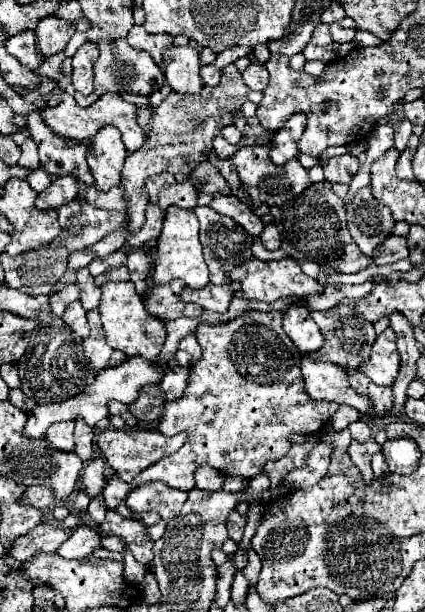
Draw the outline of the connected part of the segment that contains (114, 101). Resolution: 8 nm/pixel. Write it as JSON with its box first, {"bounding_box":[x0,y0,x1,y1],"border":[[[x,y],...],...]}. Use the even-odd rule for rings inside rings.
{"bounding_box":[40,95,140,153],"border":[[[66,95],[62,99],[62,103],[58,103],[56,107],[44,107],[40,111],[44,123],[48,123],[48,127],[56,133],[56,135],[62,135],[62,137],[70,137],[70,139],[90,139],[100,127],[104,125],[114,125],[120,129],[122,133],[122,141],[126,145],[126,149],[132,153],[136,149],[140,149],[140,127],[136,123],[136,105],[130,105],[130,103],[124,103],[120,95],[102,95],[96,103],[92,103],[90,107],[78,107],[74,97]]]}

